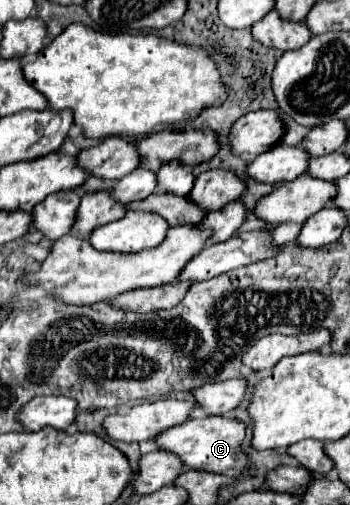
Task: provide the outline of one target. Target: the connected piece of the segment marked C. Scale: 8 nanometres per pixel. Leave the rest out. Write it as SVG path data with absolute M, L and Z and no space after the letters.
M199 407L195 409L184 424L168 428L156 436L156 444L162 450L170 450L182 458L188 468L206 470L216 474L234 474L248 468L248 454L242 452L242 440L246 438L246 424L228 416L207 416Z

